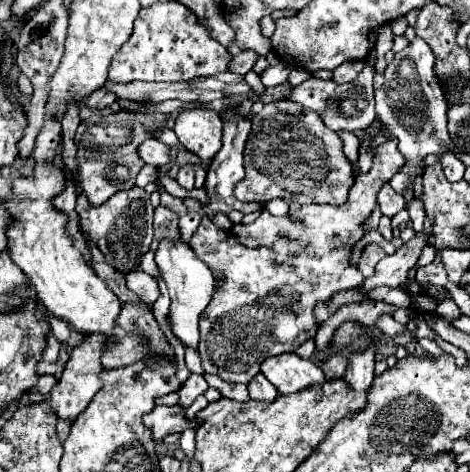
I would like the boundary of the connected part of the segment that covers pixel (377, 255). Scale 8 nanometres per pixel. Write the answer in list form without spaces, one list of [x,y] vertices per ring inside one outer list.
[[[366,245],[364,251],[362,251],[362,257],[360,257],[360,261],[358,261],[358,269],[362,271],[362,275],[364,275],[364,277],[372,277],[376,263],[378,263],[384,255],[386,255],[384,249],[380,249],[378,245]]]

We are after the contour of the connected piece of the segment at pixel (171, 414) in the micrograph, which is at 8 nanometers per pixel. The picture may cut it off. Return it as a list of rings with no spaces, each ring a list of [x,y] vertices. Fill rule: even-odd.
[[[160,405],[154,411],[150,411],[144,417],[144,421],[152,429],[156,441],[160,441],[162,437],[166,437],[170,433],[182,433],[184,429],[192,429],[192,427],[198,427],[202,423],[198,417],[188,419],[180,405],[172,405],[172,407]]]

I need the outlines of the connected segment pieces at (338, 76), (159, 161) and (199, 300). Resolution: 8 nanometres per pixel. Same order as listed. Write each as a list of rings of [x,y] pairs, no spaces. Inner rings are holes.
[[[348,61],[348,63],[342,63],[340,67],[334,69],[334,81],[336,81],[338,85],[350,83],[354,77],[358,77],[358,73],[362,71],[364,65],[366,65],[364,61]]]
[[[148,139],[146,143],[142,143],[142,149],[138,149],[138,155],[154,167],[162,167],[170,163],[170,147],[156,141],[156,139]]]
[[[182,239],[160,241],[154,255],[156,255],[160,275],[166,281],[168,293],[172,299],[172,305],[170,305],[172,331],[184,345],[196,349],[198,347],[198,317],[212,299],[214,277],[212,277],[210,269],[206,269],[206,263],[202,263],[198,259],[198,255],[192,251],[192,247]]]

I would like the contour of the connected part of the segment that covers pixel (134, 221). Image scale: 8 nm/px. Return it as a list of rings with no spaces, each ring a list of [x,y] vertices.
[[[132,187],[130,191],[118,191],[98,207],[92,207],[86,195],[82,193],[78,197],[76,213],[80,215],[80,227],[92,237],[92,241],[100,247],[100,251],[106,255],[106,261],[114,269],[128,273],[130,269],[136,269],[140,265],[140,257],[142,253],[148,251],[154,235],[152,233],[154,209],[150,205],[150,195],[144,189]]]

